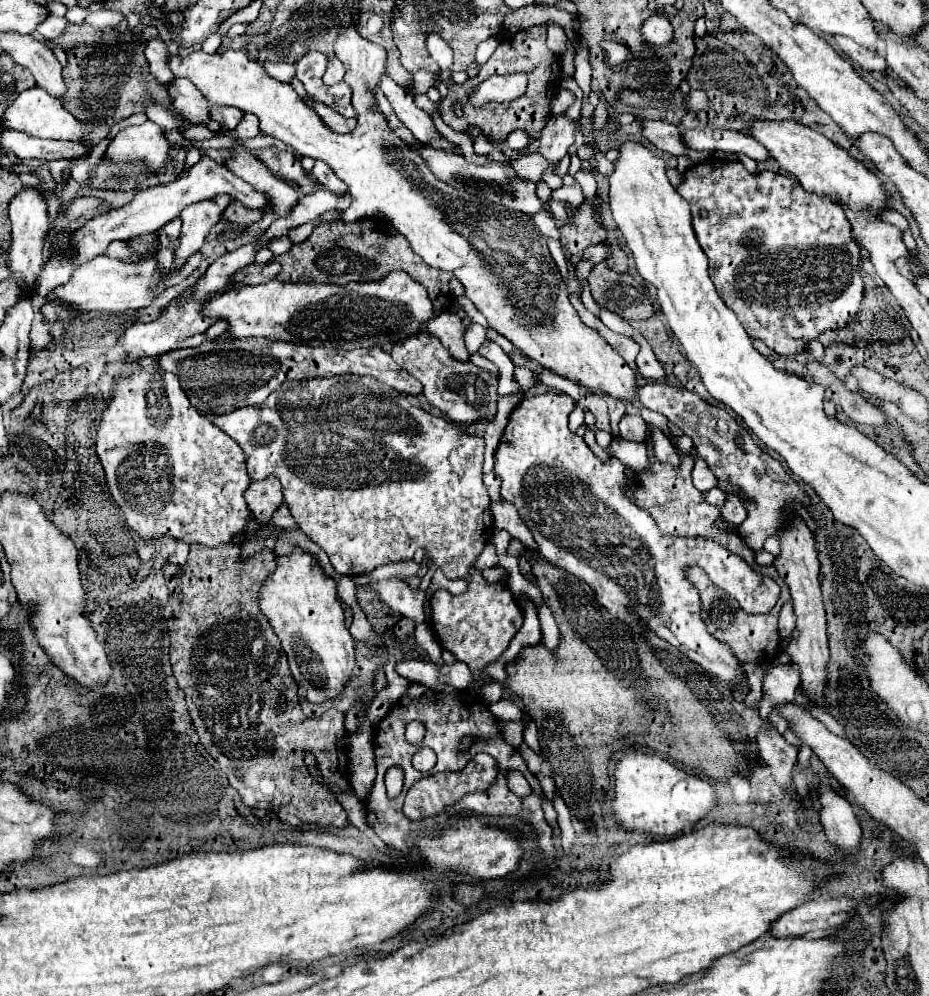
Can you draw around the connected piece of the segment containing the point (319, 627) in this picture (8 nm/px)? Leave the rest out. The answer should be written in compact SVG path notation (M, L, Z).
M301 548L279 556L275 572L261 586L259 608L279 636L291 674L301 684L307 700L321 704L339 696L355 668L353 636L345 628L345 614L337 600L337 584L323 572L315 556Z

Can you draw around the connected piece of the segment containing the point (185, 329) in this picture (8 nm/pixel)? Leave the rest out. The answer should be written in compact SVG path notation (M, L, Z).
M189 286L185 292L181 292L171 304L169 308L163 312L163 316L159 316L157 320L153 322L141 322L141 324L135 324L135 326L129 326L121 338L119 338L119 346L125 348L125 352L131 354L131 360L137 362L139 358L143 356L157 356L161 352L169 352L169 350L175 350L177 348L177 342L187 338L187 336L193 336L193 334L201 334L205 330L209 330L217 320L213 318L207 318L203 314L203 306L209 302L209 298L203 298L203 300L197 300L195 296L195 286Z

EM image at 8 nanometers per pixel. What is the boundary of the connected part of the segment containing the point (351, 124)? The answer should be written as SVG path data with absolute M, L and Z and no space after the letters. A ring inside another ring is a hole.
M313 100L313 110L317 112L317 116L323 118L325 126L331 128L333 132L343 132L345 134L345 132L351 132L355 128L355 122L357 122L355 118L345 118L341 114L337 114L335 110L331 110L329 106L321 104L321 102Z

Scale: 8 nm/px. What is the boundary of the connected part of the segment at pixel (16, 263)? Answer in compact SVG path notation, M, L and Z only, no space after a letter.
M23 188L11 202L9 202L9 218L11 218L11 246L7 250L7 266L15 272L25 286L31 290L35 286L37 274L41 272L45 258L43 258L43 244L49 232L49 216L47 216L47 202L39 190Z

